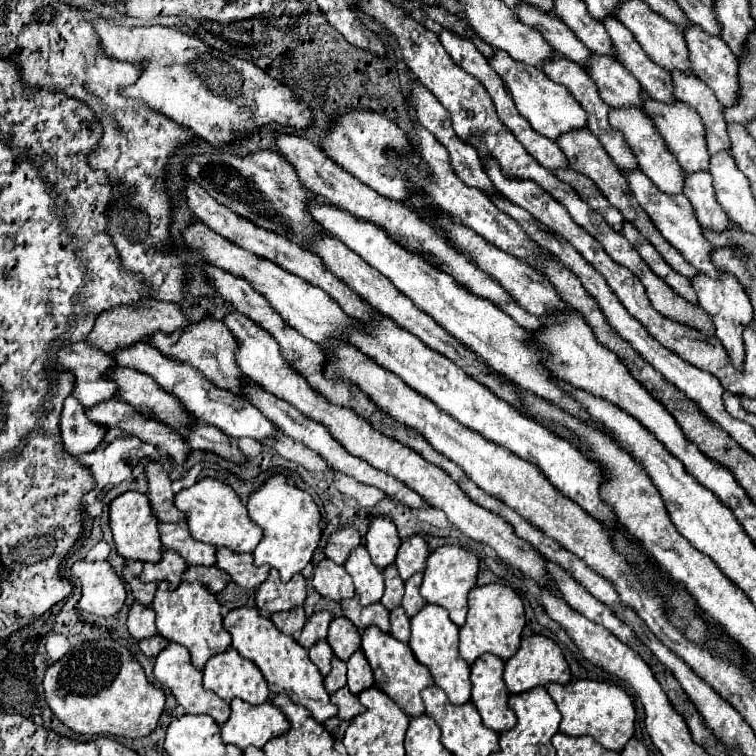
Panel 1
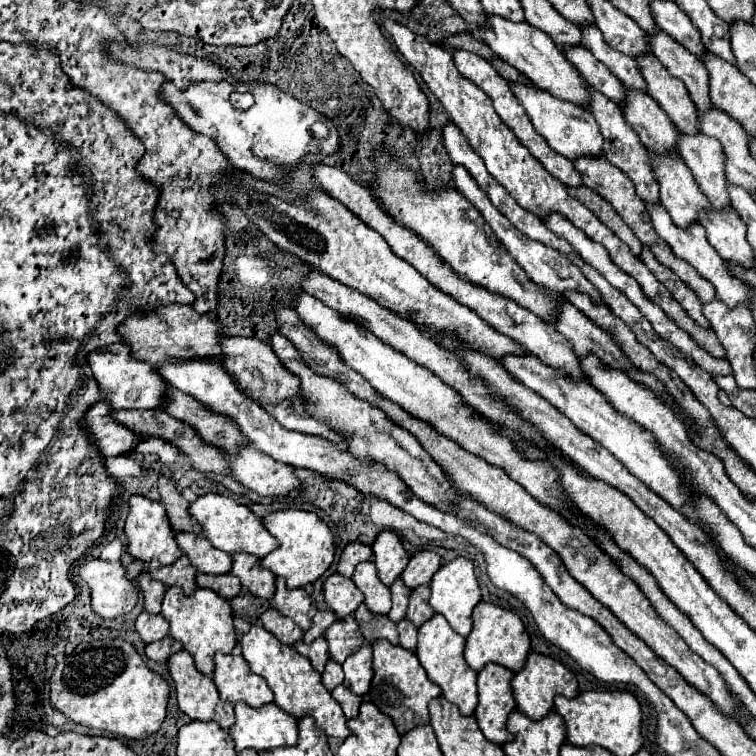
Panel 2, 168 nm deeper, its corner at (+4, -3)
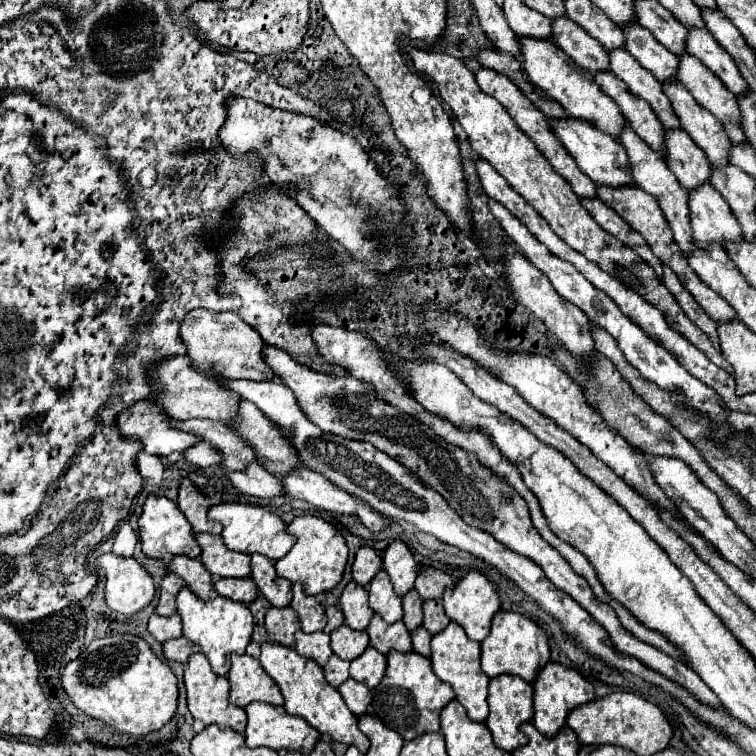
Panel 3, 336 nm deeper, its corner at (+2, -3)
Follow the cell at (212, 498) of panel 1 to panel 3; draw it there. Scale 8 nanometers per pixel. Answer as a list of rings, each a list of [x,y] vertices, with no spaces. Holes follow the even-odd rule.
[[[221,503],[221,505],[213,505],[209,509],[209,519],[219,521],[223,525],[221,537],[225,539],[225,545],[233,551],[261,553],[261,555],[277,561],[283,555],[287,555],[287,551],[291,551],[291,547],[295,543],[295,537],[291,537],[287,533],[287,523],[281,521],[281,517],[277,513],[267,511],[263,507],[245,505],[245,503]]]

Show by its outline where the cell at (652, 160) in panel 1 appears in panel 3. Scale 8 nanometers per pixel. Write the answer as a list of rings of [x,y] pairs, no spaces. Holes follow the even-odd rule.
[[[705,183],[689,193],[689,211],[693,237],[699,249],[707,251],[709,243],[743,241],[743,231],[731,213],[731,207],[721,199],[713,185]]]

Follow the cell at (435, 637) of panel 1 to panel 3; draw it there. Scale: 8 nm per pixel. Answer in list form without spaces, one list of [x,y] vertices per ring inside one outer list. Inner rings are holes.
[[[449,623],[447,629],[443,629],[439,635],[433,637],[431,649],[433,649],[431,663],[433,663],[435,675],[453,687],[457,701],[467,709],[473,721],[485,721],[489,715],[487,685],[491,679],[481,671],[481,643],[471,641],[461,625]]]

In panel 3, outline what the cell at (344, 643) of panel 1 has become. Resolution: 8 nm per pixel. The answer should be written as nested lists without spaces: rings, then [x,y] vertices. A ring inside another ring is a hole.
[[[341,625],[331,633],[333,653],[345,661],[353,661],[359,657],[369,645],[369,635],[365,631],[353,631],[347,625]]]

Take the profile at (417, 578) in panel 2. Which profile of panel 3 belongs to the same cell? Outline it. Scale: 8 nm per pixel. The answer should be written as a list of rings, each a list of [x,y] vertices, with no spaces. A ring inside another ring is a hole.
[[[425,567],[415,581],[415,589],[419,591],[421,597],[425,597],[425,601],[441,599],[443,593],[453,587],[455,587],[453,577],[439,569],[433,569],[433,567]]]

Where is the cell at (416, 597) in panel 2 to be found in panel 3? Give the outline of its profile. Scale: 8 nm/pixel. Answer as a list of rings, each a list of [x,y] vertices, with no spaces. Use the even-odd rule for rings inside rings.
[[[439,599],[437,601],[425,601],[423,603],[423,613],[425,613],[423,627],[429,633],[433,633],[433,635],[437,635],[439,631],[443,631],[451,623],[451,619],[447,619],[447,615],[443,611],[443,603]]]

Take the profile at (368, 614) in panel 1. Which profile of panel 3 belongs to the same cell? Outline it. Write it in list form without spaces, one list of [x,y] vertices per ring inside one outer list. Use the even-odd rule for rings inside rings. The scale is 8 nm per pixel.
[[[375,615],[367,627],[367,633],[371,637],[371,647],[379,649],[383,655],[387,655],[393,649],[395,651],[413,651],[411,633],[405,631],[403,621],[389,625],[379,615]]]

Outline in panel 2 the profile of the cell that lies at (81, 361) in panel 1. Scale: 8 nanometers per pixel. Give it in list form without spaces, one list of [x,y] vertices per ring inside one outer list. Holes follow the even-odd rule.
[[[113,343],[95,349],[87,355],[87,363],[97,379],[101,401],[111,405],[113,409],[157,409],[157,403],[161,403],[159,397],[161,397],[161,387],[165,387],[165,381],[153,371],[151,365],[129,357],[125,345]]]

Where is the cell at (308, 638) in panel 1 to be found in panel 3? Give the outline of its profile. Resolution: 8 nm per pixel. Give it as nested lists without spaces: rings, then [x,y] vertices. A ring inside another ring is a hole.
[[[327,607],[327,619],[329,619],[329,623],[327,623],[327,627],[325,627],[327,633],[331,633],[333,629],[337,629],[339,625],[345,623],[345,617],[343,617],[341,607]]]

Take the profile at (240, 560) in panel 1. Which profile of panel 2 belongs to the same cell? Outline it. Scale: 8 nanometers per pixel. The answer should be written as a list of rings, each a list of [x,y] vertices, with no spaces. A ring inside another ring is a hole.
[[[235,553],[231,573],[239,577],[241,585],[249,589],[253,595],[269,599],[275,591],[275,577],[271,571],[265,571],[259,563],[261,559],[249,553]]]

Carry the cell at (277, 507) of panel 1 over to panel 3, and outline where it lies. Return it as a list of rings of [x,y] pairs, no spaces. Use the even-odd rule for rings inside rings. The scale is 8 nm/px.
[[[313,515],[295,517],[293,523],[289,523],[287,531],[297,537],[297,543],[293,545],[293,549],[283,559],[279,559],[275,563],[277,575],[283,579],[289,579],[293,583],[295,581],[303,583],[305,591],[311,595],[331,591],[341,581],[343,571],[347,567],[347,559],[349,559],[349,549],[347,549],[343,535],[325,519],[313,517]]]

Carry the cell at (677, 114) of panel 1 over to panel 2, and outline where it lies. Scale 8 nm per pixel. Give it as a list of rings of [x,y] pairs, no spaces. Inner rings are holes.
[[[679,133],[677,153],[691,169],[699,189],[709,197],[711,207],[729,207],[729,195],[725,191],[723,155],[717,139],[703,133]]]

